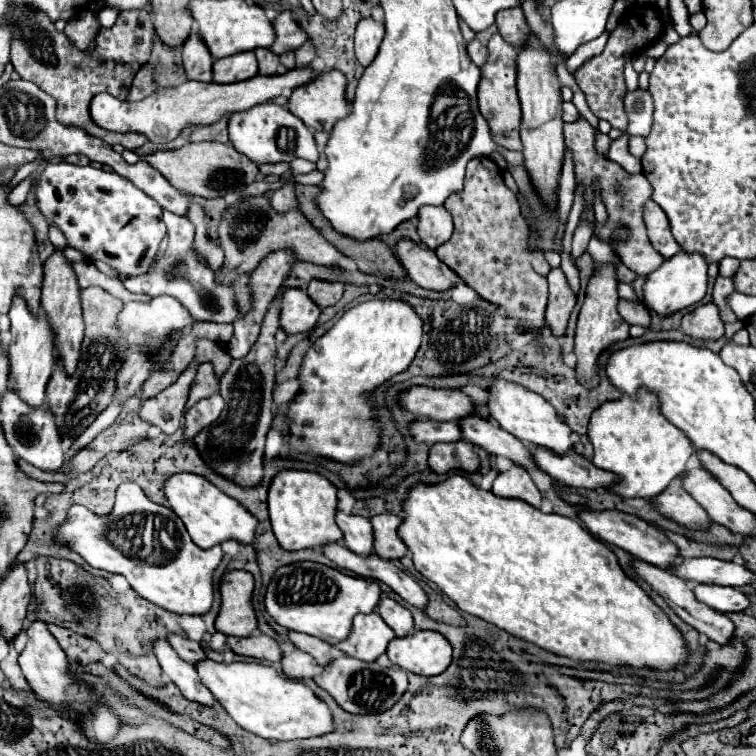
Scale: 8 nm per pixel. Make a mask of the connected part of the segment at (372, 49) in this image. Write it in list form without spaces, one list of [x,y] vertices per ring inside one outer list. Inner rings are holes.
[[[371,16],[359,20],[357,32],[355,32],[355,56],[357,56],[359,64],[369,66],[373,62],[383,36],[385,36],[383,22],[373,20]]]

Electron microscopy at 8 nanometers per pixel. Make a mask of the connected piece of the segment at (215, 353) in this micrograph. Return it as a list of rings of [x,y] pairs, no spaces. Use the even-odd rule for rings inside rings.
[[[199,340],[197,342],[197,354],[195,358],[203,364],[203,362],[213,362],[217,376],[221,376],[229,364],[231,364],[231,356],[227,352],[227,346],[219,344],[219,342],[211,342],[211,340]]]

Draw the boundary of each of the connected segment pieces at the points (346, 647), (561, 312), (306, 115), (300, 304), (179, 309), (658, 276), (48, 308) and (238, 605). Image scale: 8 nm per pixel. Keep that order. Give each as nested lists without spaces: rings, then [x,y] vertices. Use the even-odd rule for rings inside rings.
[[[377,612],[357,614],[353,618],[353,632],[349,634],[349,638],[339,642],[337,648],[351,658],[375,662],[381,654],[385,654],[385,648],[393,638],[395,632],[383,622]]]
[[[553,268],[547,276],[549,280],[549,304],[547,304],[547,324],[555,336],[561,336],[567,328],[569,314],[575,306],[575,292],[571,290],[567,276],[561,268]]]
[[[329,70],[329,72],[323,72],[313,82],[295,88],[291,98],[289,98],[289,110],[297,118],[301,118],[303,124],[311,132],[327,132],[327,134],[331,134],[335,122],[343,120],[345,116],[351,114],[351,102],[347,100],[345,92],[347,92],[347,78],[345,78],[345,74],[339,72],[339,70]]]
[[[287,288],[281,300],[281,328],[287,334],[309,332],[319,320],[321,308],[301,288]]]
[[[155,296],[151,302],[129,302],[123,306],[121,314],[119,314],[119,326],[125,330],[127,338],[135,338],[135,348],[145,348],[149,344],[149,350],[153,350],[153,342],[155,342],[155,350],[157,346],[161,346],[169,336],[169,332],[173,330],[189,330],[193,324],[191,314],[187,312],[187,308],[183,304],[179,304],[179,300],[171,298],[171,296]]]
[[[679,252],[665,260],[653,274],[647,276],[647,282],[643,286],[643,302],[647,308],[651,308],[657,314],[669,316],[681,308],[687,308],[695,302],[699,302],[705,296],[707,290],[707,260],[699,254]]]
[[[57,248],[53,250],[53,254],[47,258],[45,262],[45,278],[43,278],[43,288],[41,288],[41,308],[47,312],[55,338],[57,338],[57,350],[59,356],[63,358],[65,370],[67,374],[73,374],[77,360],[79,360],[79,350],[81,350],[81,342],[83,342],[83,306],[79,300],[79,292],[81,286],[77,282],[75,270],[71,266],[71,262],[65,258],[63,250]]]
[[[247,570],[227,572],[221,580],[221,612],[215,628],[227,636],[251,636],[259,624],[253,610],[253,574]]]

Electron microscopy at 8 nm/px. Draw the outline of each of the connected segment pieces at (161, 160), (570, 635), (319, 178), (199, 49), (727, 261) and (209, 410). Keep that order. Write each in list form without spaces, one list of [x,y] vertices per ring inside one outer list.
[[[189,142],[175,150],[159,150],[149,154],[145,160],[157,168],[179,192],[203,198],[219,198],[221,194],[243,190],[259,174],[259,168],[247,156],[239,154],[231,144],[221,142]]]
[[[453,474],[439,484],[415,484],[415,486],[411,486],[401,508],[403,508],[403,522],[397,528],[397,534],[405,542],[405,546],[409,548],[415,568],[427,580],[435,582],[439,586],[439,590],[445,592],[457,604],[459,610],[473,614],[477,618],[483,618],[485,622],[491,622],[491,624],[507,630],[509,634],[513,634],[517,638],[533,642],[539,648],[545,648],[545,650],[561,654],[561,656],[569,656],[575,662],[593,660],[593,662],[605,662],[605,664],[625,664],[625,666],[635,666],[635,668],[649,666],[649,668],[669,670],[677,662],[683,662],[687,658],[687,650],[685,650],[681,632],[671,624],[667,614],[657,604],[653,604],[649,600],[649,596],[643,592],[643,588],[635,580],[625,576],[615,554],[605,544],[601,544],[589,530],[583,530],[583,526],[577,520],[571,520],[571,518],[565,518],[559,514],[545,514],[537,508],[531,508],[531,504],[523,504],[523,500],[507,500],[507,498],[495,496],[491,490],[483,490],[483,488],[475,486],[463,474]]]
[[[313,170],[308,174],[298,174],[293,177],[294,182],[299,184],[321,184],[323,182],[323,172],[319,172],[319,170]]]
[[[191,32],[183,44],[183,68],[189,80],[211,82],[213,78],[211,66],[213,66],[213,56],[207,54],[207,46],[199,40],[199,34]]]
[[[723,258],[721,266],[719,266],[719,274],[721,276],[733,276],[737,272],[737,268],[739,268],[739,260],[735,260],[735,258]]]
[[[213,394],[205,400],[199,400],[193,408],[185,414],[185,436],[193,438],[201,428],[215,422],[223,410],[223,398],[219,394]]]

